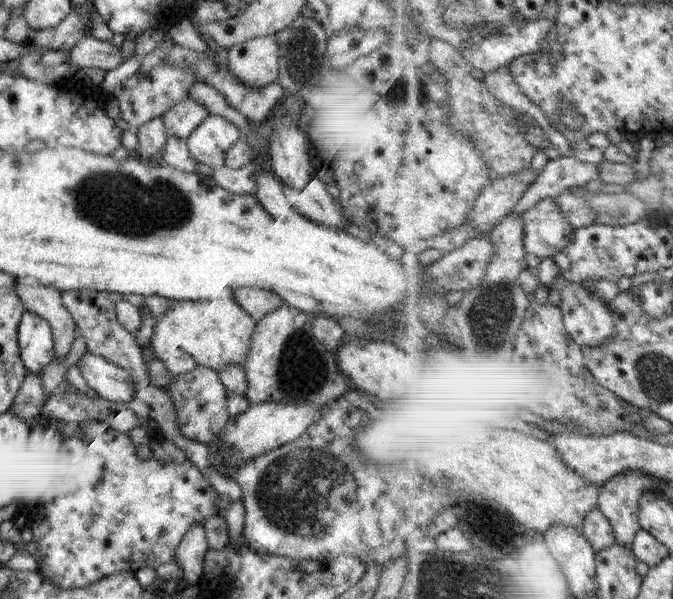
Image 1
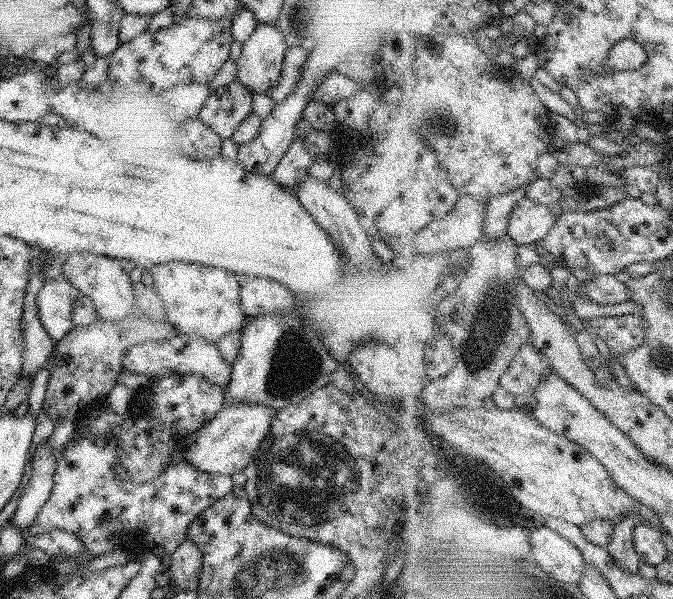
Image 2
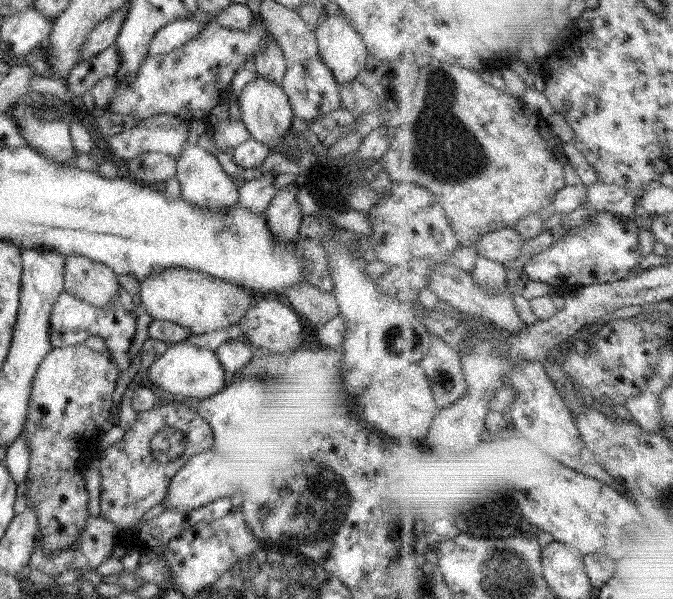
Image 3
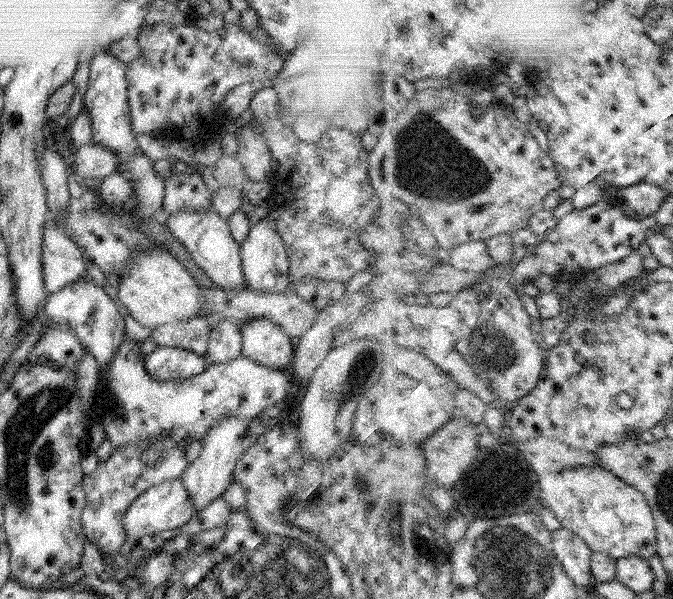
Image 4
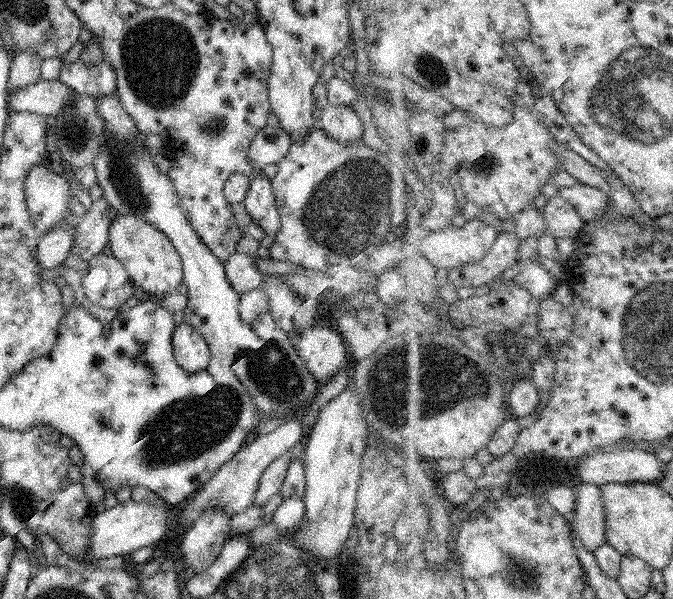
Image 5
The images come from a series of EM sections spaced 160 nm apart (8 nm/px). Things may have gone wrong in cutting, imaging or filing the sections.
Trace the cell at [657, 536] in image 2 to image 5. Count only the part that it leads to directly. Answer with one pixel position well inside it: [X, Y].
[636, 580]

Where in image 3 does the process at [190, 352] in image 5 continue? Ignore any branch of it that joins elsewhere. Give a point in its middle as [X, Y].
[192, 372]

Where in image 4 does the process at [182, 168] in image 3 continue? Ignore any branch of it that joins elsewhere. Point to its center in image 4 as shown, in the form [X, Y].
[206, 236]

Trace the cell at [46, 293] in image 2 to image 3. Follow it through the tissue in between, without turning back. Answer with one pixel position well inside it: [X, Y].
[71, 320]

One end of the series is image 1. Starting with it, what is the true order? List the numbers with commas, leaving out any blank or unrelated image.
1, 2, 3, 4, 5

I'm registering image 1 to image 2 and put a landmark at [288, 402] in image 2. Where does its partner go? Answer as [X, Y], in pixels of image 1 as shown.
[291, 416]

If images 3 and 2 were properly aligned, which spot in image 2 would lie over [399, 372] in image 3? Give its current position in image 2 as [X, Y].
[402, 348]

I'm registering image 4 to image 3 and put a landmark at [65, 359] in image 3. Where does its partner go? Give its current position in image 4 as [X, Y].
[48, 367]

